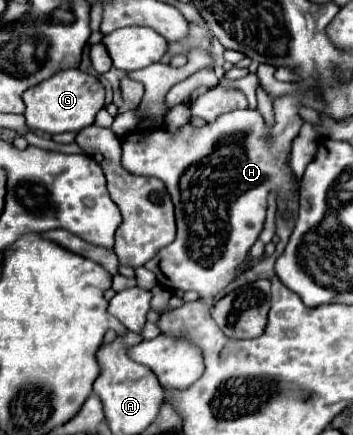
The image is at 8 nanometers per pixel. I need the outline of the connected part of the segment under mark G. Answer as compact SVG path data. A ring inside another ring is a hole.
M63 70L55 76L39 82L23 94L25 102L25 120L31 130L39 130L45 134L63 134L63 132L79 132L81 128L93 124L95 114L105 104L105 90L95 76L89 76L81 70Z

